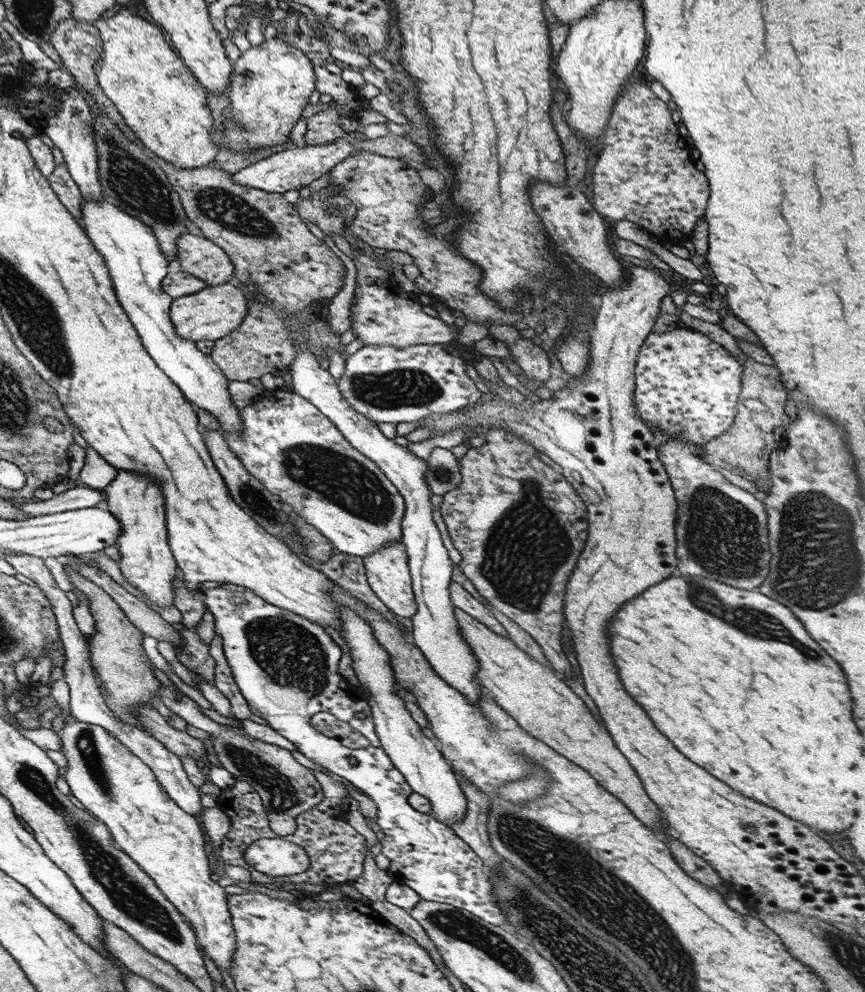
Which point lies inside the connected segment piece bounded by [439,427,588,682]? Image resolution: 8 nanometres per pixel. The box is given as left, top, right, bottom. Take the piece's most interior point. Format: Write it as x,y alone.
519,527

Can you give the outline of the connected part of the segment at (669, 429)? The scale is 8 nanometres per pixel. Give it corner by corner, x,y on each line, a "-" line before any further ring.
687,327
659,333
651,331
635,355
632,393
635,413
647,424
649,430
654,431
657,428
665,438
679,438
680,442
687,445
701,447
715,436
723,434
733,422
738,406
741,374
743,365
721,344
711,341
711,338
701,332

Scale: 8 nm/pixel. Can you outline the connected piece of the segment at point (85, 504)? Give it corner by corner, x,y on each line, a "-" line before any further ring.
73,487
62,493
54,494
49,500
19,500
13,502
13,505
17,505
17,509
21,509
23,513
31,514
34,517
95,507
103,499
103,493
98,490
89,487

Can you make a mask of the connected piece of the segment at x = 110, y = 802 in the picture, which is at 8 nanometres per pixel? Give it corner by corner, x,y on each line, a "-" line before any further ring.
69,714
65,716
65,723
56,734
61,740
61,754
67,760
67,770
63,775
64,788
79,800
89,814
106,826
120,850
127,854
148,878
151,878
156,888
177,909
177,912
185,916
193,927
196,942
201,946
199,952
207,955
219,971
230,972
231,955
235,951
231,914
227,910
222,882
208,872
202,839
203,828
199,821
179,808
179,805
175,805
175,801
171,800
159,785
153,771
101,726
79,722

